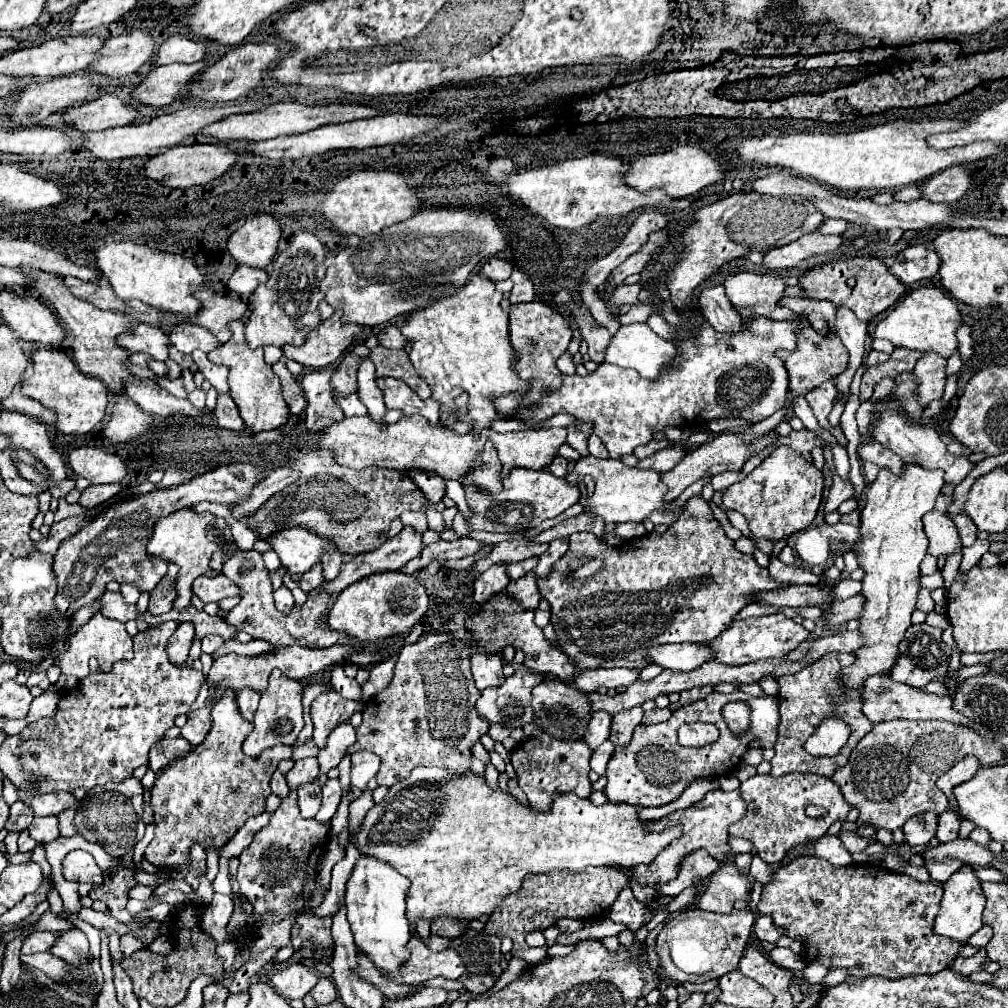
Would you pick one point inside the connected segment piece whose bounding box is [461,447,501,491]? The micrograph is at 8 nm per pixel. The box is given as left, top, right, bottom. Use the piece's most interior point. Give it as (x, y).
(487, 479)

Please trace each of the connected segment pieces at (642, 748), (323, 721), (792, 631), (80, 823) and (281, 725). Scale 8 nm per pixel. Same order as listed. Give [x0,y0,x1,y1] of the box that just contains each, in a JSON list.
[[605,691,779,807],[311,689,363,747],[705,613,811,666],[75,777,145,857],[243,671,303,757]]

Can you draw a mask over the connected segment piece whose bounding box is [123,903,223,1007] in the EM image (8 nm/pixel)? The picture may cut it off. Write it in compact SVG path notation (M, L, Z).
M185 903L171 915L171 939L173 947L167 955L157 955L145 949L145 959L123 959L125 969L133 981L133 991L139 999L149 1001L153 1007L173 1007L185 999L185 993L193 979L209 975L211 979L223 977L223 957L217 955L217 941L203 927L203 905Z

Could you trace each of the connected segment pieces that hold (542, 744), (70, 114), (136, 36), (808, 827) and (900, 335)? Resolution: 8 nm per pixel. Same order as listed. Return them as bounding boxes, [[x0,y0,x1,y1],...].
[[511,731,591,809],[65,95,137,131],[89,29,155,77],[729,773,851,863],[873,287,961,357]]

